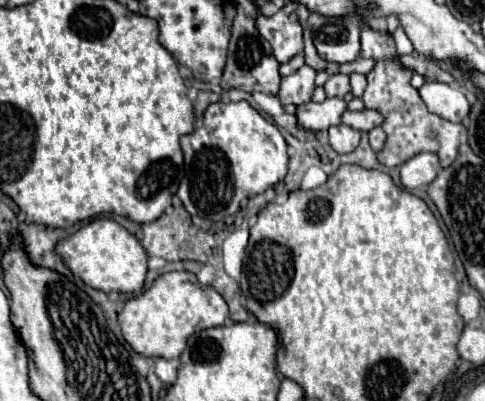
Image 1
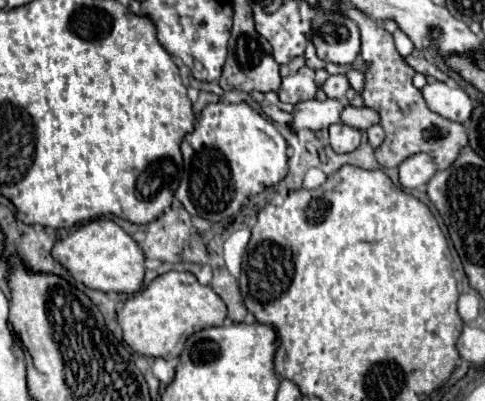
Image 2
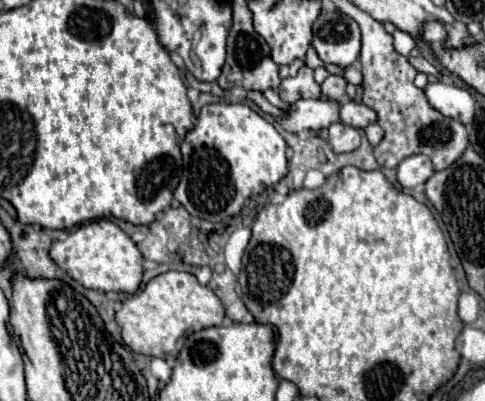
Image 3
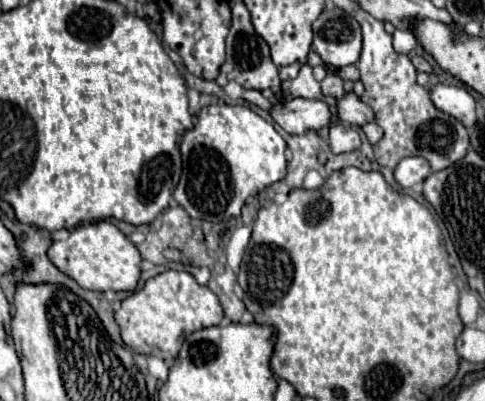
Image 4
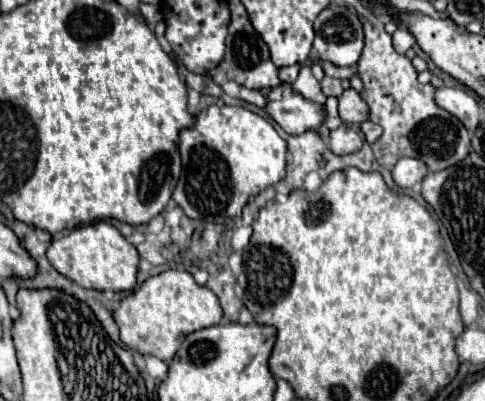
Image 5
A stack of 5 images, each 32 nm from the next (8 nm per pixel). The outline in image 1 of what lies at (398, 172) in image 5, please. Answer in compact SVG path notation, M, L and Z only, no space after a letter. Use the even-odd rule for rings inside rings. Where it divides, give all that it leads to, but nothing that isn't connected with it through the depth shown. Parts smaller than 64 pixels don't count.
M422 152L412 160L404 162L400 168L402 184L412 190L420 186L428 186L440 172L440 160L436 160L434 152Z

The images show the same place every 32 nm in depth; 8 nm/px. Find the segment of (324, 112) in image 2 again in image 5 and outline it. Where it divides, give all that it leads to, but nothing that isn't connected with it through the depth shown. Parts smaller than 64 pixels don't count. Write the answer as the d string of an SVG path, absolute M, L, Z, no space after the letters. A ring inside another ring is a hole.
M280 84L278 88L270 90L266 112L288 134L302 134L306 130L316 130L326 120L324 106L302 98L292 90L290 84Z

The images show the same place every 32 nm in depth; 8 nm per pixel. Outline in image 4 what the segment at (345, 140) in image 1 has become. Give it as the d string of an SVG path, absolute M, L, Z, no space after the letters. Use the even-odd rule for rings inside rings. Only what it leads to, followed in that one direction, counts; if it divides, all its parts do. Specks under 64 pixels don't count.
M346 124L330 126L330 148L334 154L354 152L360 148L360 134L356 128Z

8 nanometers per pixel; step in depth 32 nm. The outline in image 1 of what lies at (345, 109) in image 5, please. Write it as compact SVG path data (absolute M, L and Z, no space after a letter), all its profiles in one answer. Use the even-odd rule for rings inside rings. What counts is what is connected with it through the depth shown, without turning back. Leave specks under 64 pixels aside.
M346 110L344 116L342 116L342 122L354 130L360 130L360 132L370 132L372 128L376 126L382 126L384 122L384 116L380 116L380 112L376 110L362 110L362 112L352 112L352 110Z

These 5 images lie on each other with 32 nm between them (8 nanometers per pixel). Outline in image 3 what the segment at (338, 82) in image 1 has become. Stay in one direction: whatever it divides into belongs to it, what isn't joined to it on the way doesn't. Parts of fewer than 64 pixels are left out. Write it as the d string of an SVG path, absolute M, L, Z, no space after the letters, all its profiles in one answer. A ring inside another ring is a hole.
M328 76L324 82L322 82L322 94L330 100L338 100L342 102L346 98L346 80L344 76Z

